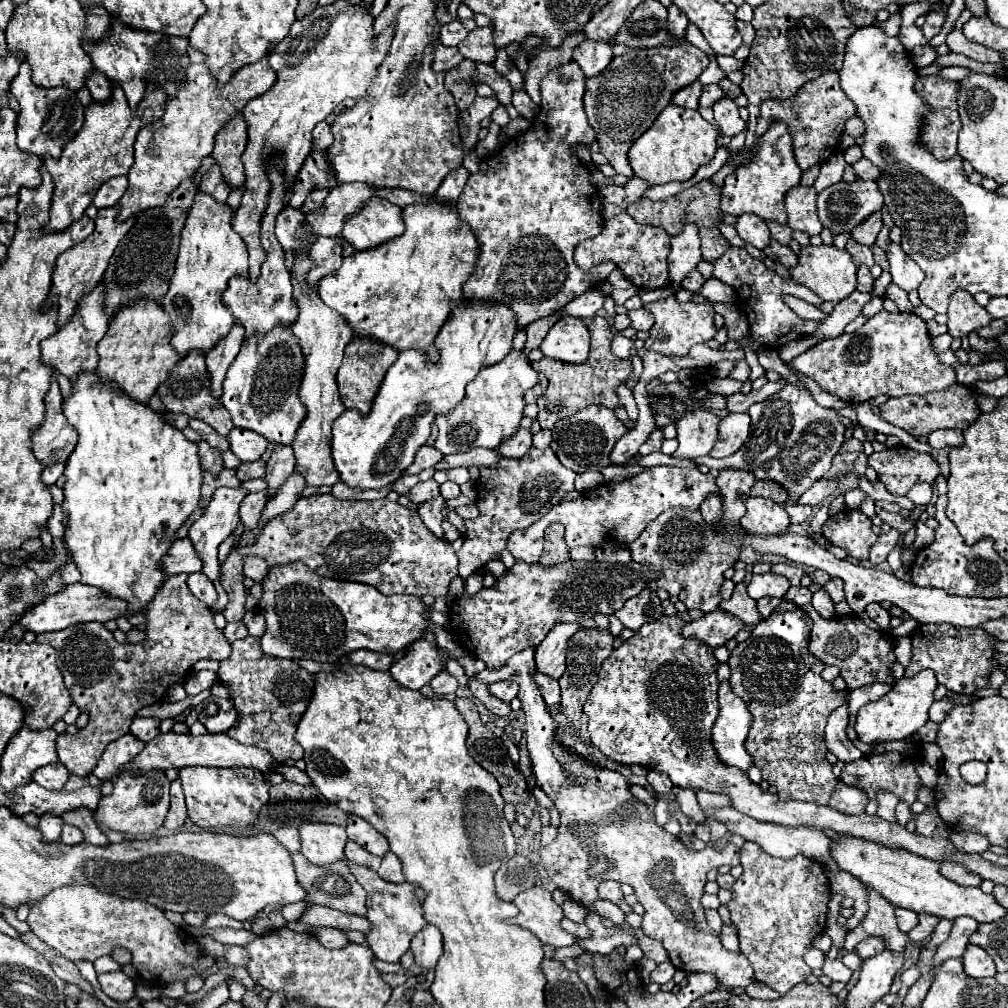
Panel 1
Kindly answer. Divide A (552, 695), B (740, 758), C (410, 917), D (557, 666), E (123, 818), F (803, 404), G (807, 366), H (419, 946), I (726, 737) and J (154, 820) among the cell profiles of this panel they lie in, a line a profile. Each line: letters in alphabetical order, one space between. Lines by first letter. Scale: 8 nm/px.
A
B I
C
D
E J
F
G
H

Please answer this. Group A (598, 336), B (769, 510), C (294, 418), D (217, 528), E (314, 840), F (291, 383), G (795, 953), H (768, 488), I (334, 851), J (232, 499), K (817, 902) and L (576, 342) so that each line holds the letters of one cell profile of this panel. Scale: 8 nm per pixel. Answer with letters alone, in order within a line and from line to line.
A
B
C F
D J
E I
G K
H
L

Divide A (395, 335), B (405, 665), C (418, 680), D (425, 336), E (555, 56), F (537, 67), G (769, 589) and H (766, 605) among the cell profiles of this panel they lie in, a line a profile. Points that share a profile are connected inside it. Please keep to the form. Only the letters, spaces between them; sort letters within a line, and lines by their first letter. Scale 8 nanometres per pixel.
A D
B C
E F
G
H

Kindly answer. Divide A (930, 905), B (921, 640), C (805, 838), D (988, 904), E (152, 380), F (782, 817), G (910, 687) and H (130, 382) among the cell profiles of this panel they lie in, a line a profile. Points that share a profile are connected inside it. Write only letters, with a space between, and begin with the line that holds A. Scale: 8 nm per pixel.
A D
B
C
E H
F
G

